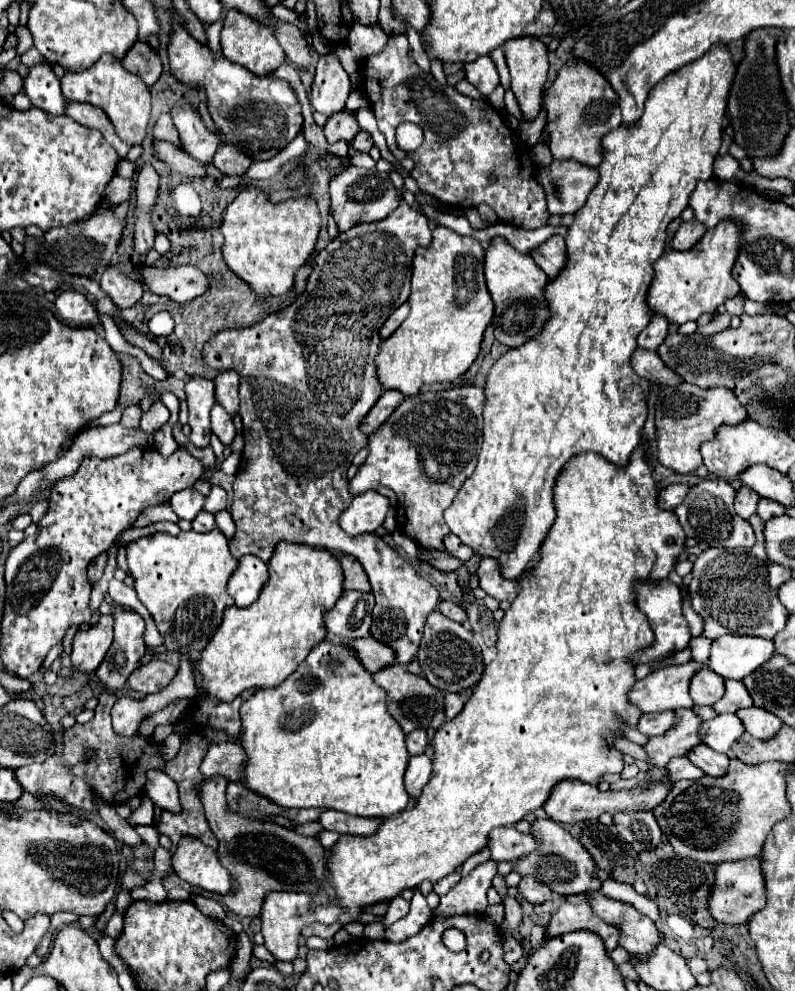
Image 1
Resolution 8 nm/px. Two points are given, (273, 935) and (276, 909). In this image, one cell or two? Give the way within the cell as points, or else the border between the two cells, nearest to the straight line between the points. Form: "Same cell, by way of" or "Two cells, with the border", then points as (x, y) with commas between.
Same cell, by way of (278, 923)

